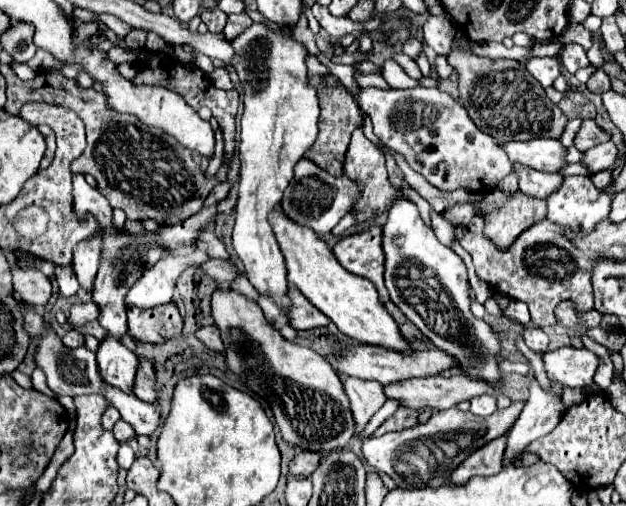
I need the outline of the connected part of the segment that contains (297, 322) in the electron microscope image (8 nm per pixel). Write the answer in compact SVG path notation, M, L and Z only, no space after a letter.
M289 288L289 296L293 300L289 322L295 330L311 330L311 328L329 326L331 320L321 310L317 310L307 298L303 298L303 294L299 294L299 290Z

